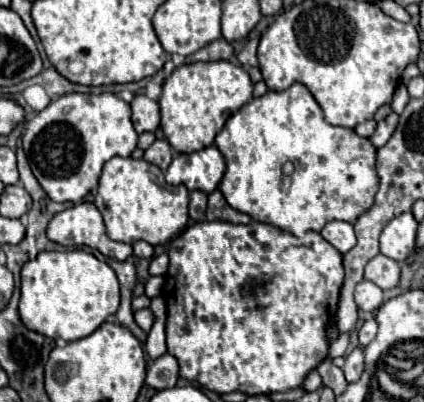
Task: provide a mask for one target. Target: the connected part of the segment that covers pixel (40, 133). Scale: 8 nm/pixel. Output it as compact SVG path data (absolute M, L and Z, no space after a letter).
M113 93L61 95L49 107L35 113L23 133L23 151L29 167L49 199L57 203L81 201L97 187L103 163L115 155L129 157L135 147L137 133L131 123L129 103Z

